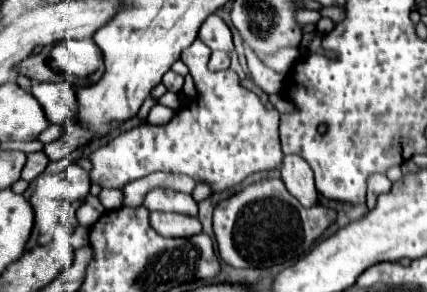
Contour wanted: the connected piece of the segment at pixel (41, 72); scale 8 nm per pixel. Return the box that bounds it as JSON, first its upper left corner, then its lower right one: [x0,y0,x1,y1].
[17,46,65,82]

